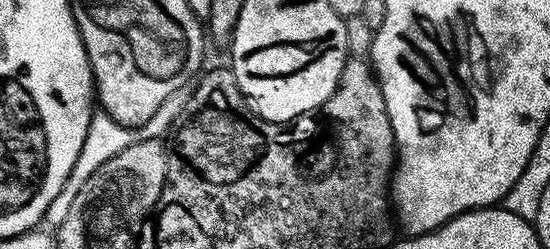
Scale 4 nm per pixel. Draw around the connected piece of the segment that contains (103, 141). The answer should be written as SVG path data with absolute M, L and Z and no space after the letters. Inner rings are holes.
M173 98L168 100L162 106L158 106L158 110L154 110L154 114L145 124L139 124L137 128L127 128L118 122L114 122L114 118L107 116L103 110L93 111L90 118L90 126L86 130L86 142L82 142L82 150L74 162L74 170L67 182L62 186L58 198L54 198L54 202L50 202L50 206L44 215L43 223L45 225L59 226L62 218L66 218L66 213L70 210L78 190L82 190L82 182L86 182L86 178L90 178L90 174L94 174L94 170L98 170L98 166L110 162L110 158L114 158L114 154L122 154L122 150L126 150L126 146L134 146L140 140L154 140L163 137L163 132L165 131L165 135L175 125L183 109L183 99Z

